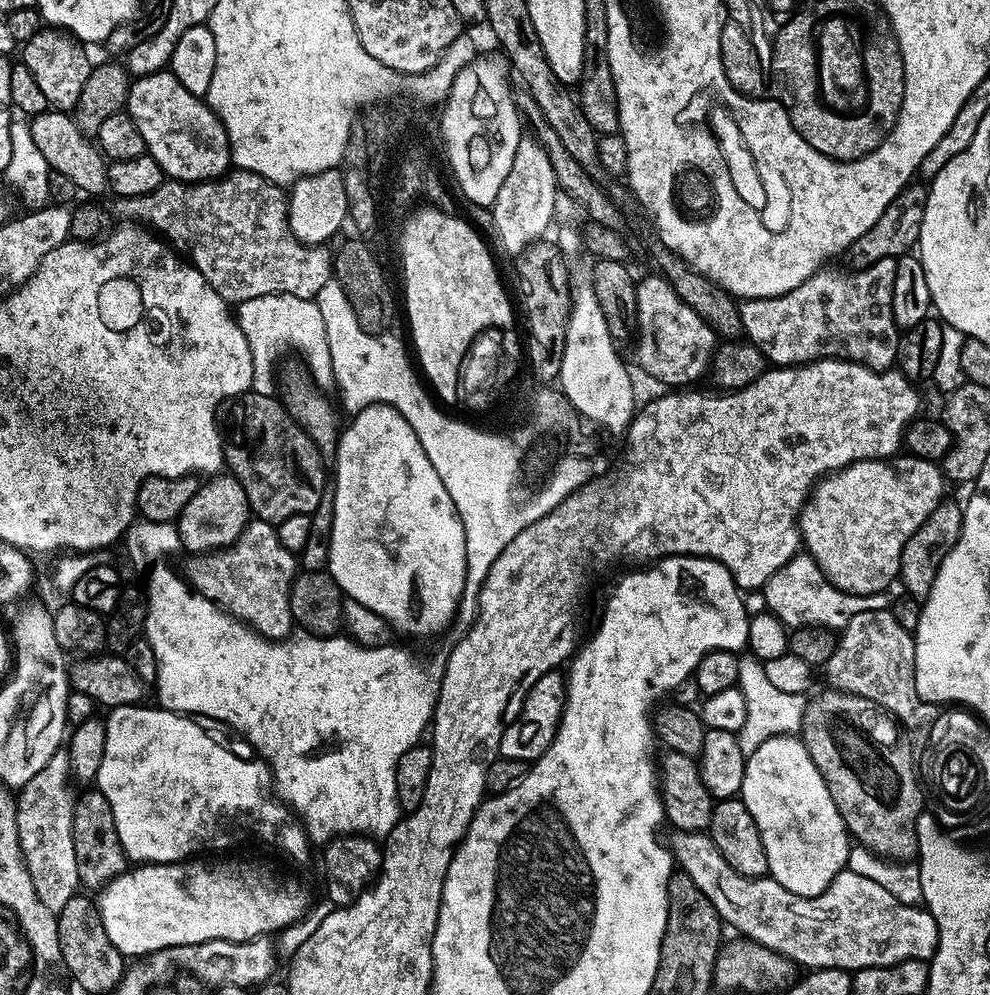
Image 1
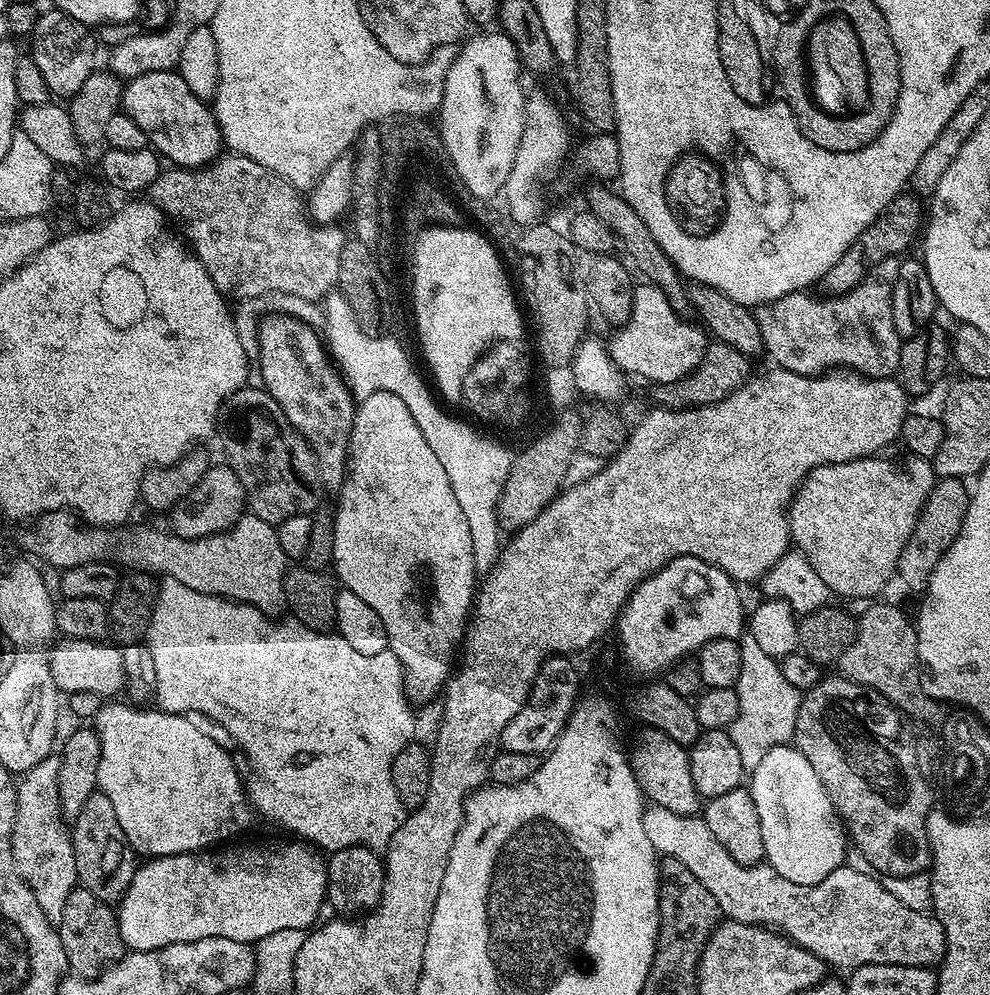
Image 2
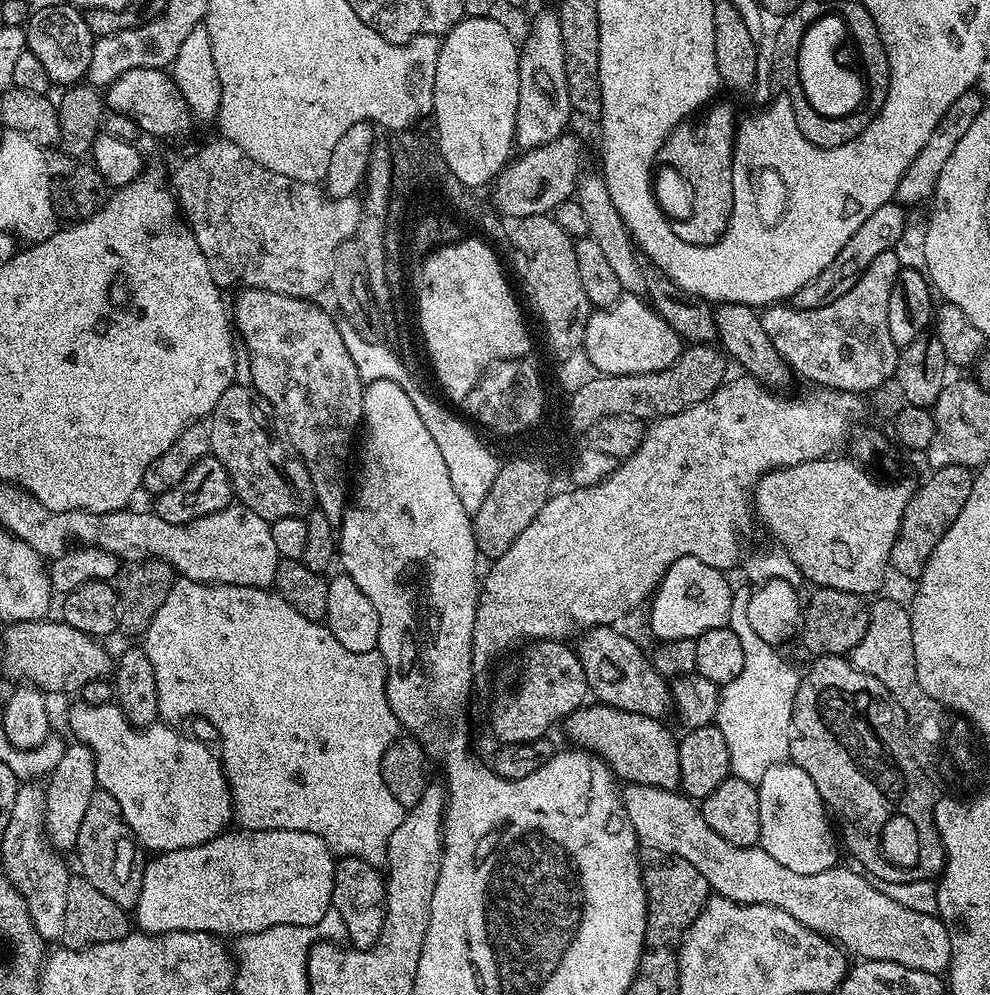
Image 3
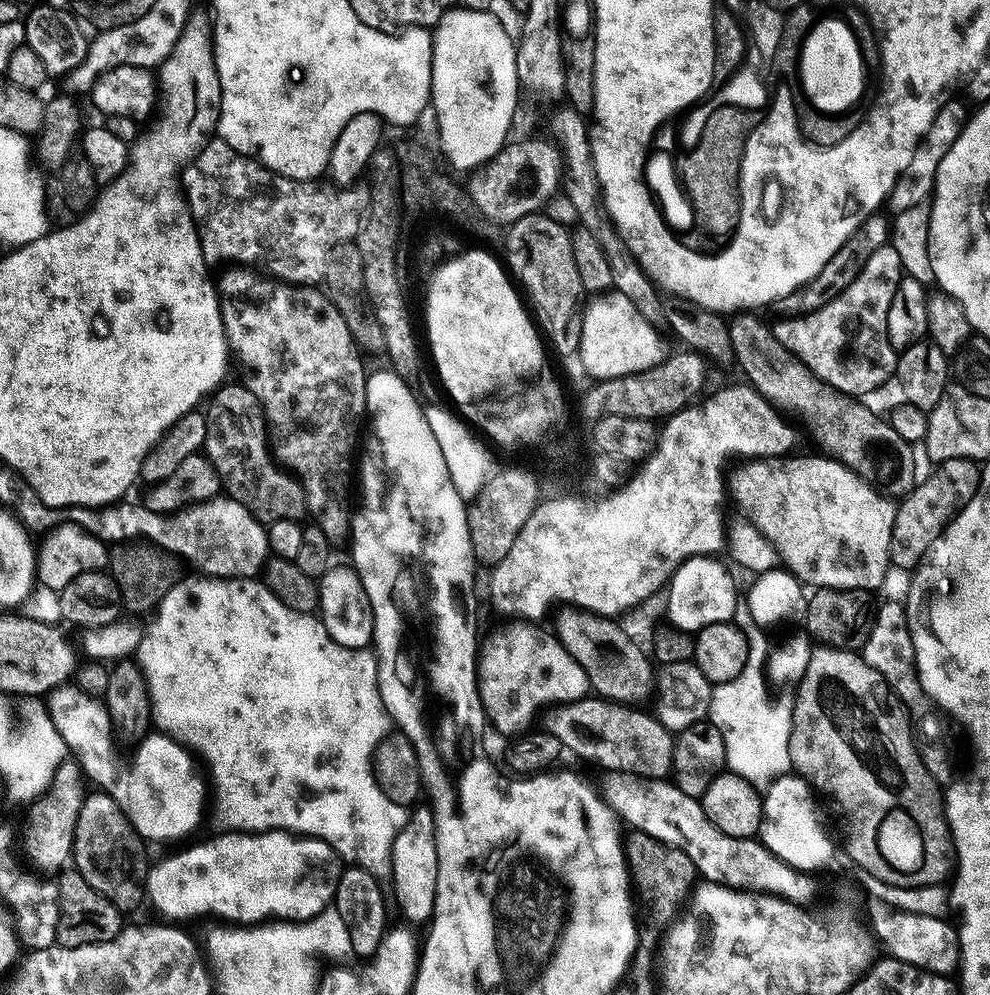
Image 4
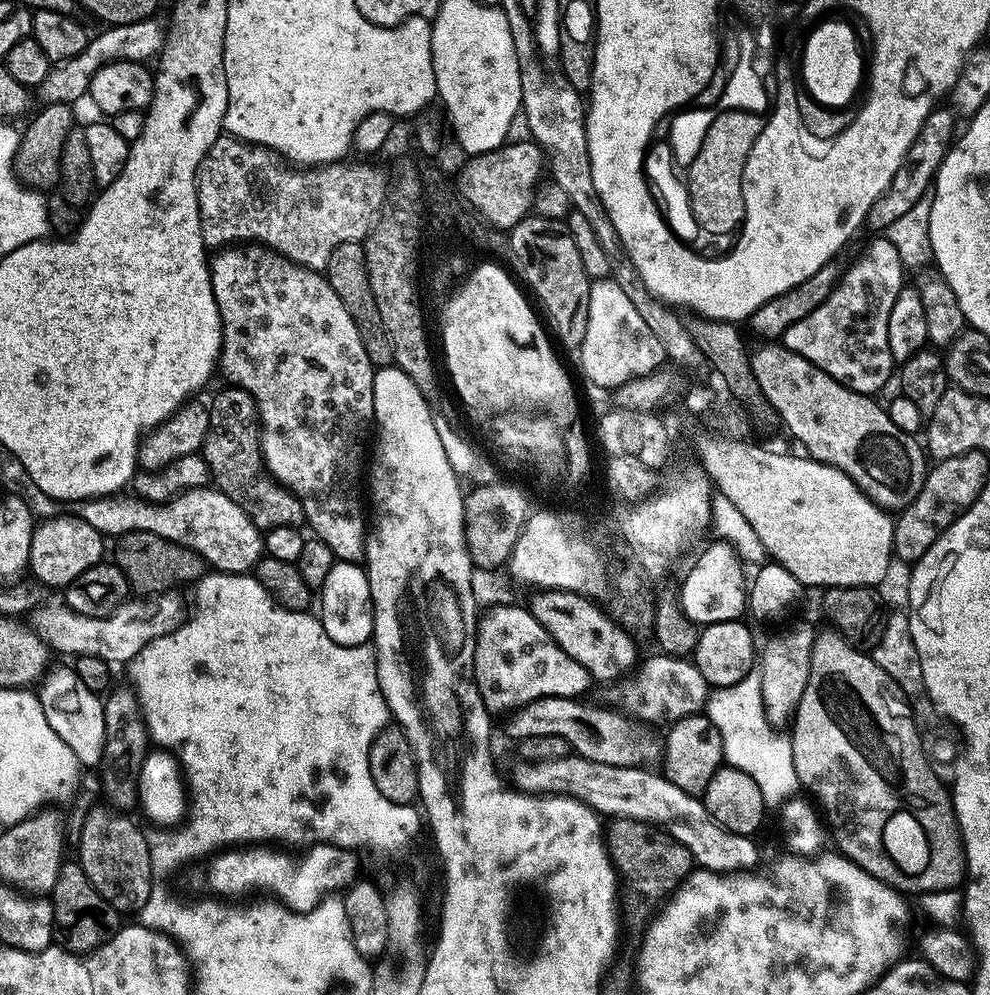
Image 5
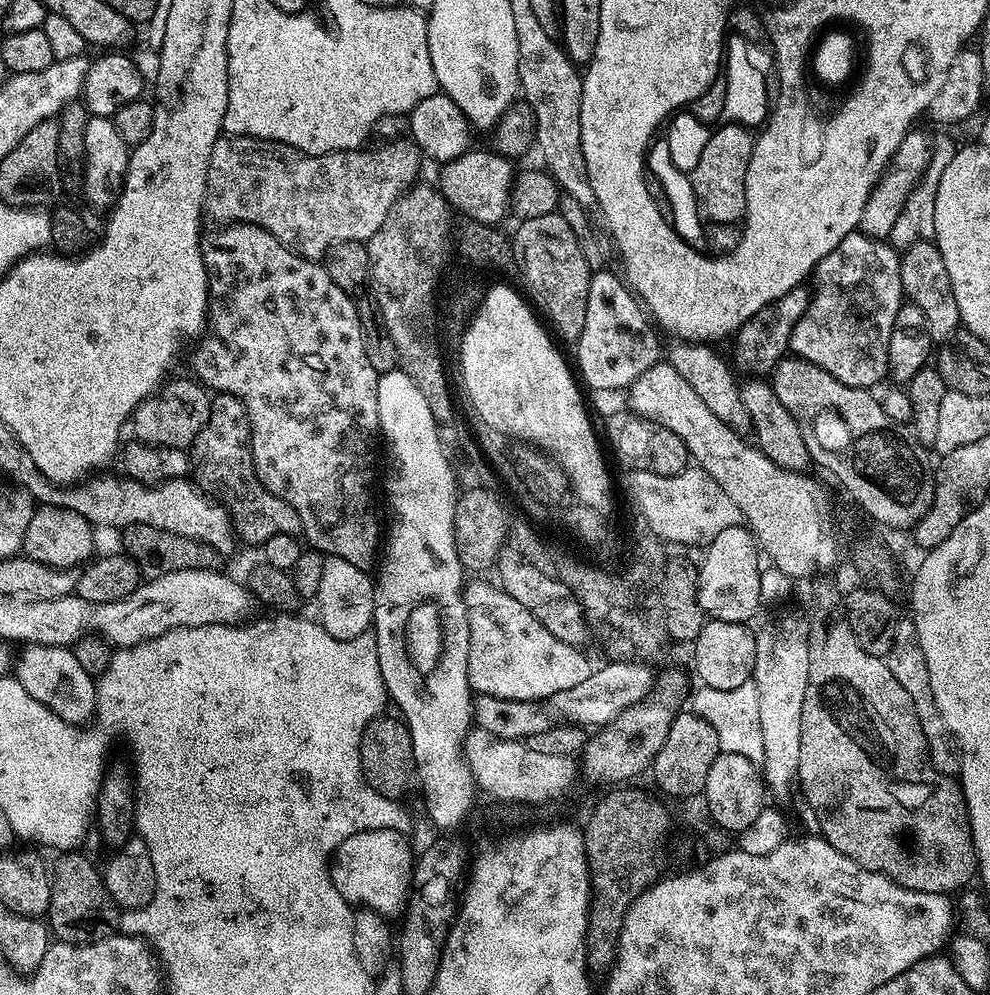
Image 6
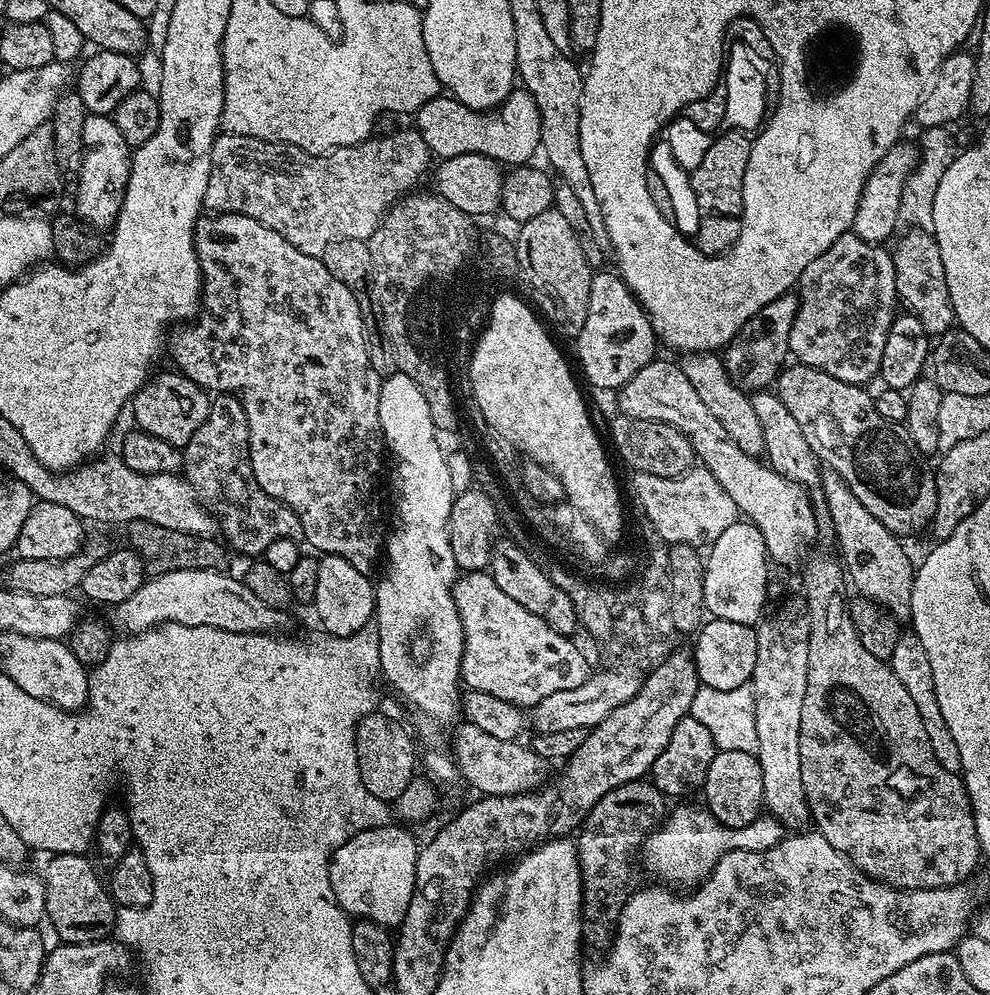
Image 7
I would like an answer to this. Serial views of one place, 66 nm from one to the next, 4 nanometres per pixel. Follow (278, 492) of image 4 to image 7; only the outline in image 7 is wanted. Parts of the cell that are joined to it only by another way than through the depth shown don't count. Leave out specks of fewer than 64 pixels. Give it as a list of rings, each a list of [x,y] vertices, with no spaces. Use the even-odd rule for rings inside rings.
[[[217,395],[211,401],[206,422],[194,430],[194,438],[182,449],[182,476],[197,500],[216,517],[227,547],[233,553],[260,558],[270,542],[277,538],[300,542],[304,540],[304,531],[294,510],[270,498],[258,486],[250,462],[249,438],[246,410],[242,410],[236,397]]]

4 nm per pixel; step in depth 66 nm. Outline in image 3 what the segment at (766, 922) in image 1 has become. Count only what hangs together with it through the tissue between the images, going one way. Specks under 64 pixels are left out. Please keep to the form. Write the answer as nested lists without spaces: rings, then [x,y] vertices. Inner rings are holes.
[[[628,784],[625,789],[622,803],[637,837],[645,845],[686,858],[706,878],[715,895],[725,896],[735,904],[769,904],[786,910],[799,924],[805,924],[841,949],[852,951],[860,960],[885,960],[914,970],[947,973],[952,963],[952,934],[939,915],[918,914],[918,910],[898,906],[894,898],[886,898],[855,867],[833,866],[816,876],[806,876],[786,869],[761,846],[740,848],[726,842],[722,834],[714,834],[706,826],[706,818],[700,811],[684,812],[686,800],[679,791],[641,784]]]

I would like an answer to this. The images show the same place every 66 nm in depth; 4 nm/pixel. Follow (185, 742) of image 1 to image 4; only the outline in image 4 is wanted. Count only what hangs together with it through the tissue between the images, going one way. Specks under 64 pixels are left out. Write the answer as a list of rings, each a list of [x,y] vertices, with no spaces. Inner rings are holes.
[[[65,682],[47,693],[46,707],[48,717],[64,739],[69,753],[80,765],[83,775],[101,789],[111,789],[111,784],[116,780],[116,756],[112,753],[114,733],[108,709],[97,697],[86,694],[72,682]],[[149,734],[137,748],[140,749],[136,752],[133,776],[125,782],[124,789],[118,792],[118,803],[128,815],[128,821],[140,837],[148,842],[178,840],[188,835],[199,824],[200,807],[206,804],[206,792],[200,789],[196,781],[189,749],[177,744],[166,734]]]

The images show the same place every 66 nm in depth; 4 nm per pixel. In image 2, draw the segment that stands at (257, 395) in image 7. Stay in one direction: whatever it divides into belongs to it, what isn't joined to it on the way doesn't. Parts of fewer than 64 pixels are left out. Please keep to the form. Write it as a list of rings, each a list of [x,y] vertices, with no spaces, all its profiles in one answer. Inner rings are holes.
[[[268,314],[260,324],[260,376],[264,391],[274,398],[279,415],[304,440],[325,485],[344,483],[348,442],[358,407],[340,368],[334,366],[321,333],[293,316]]]

